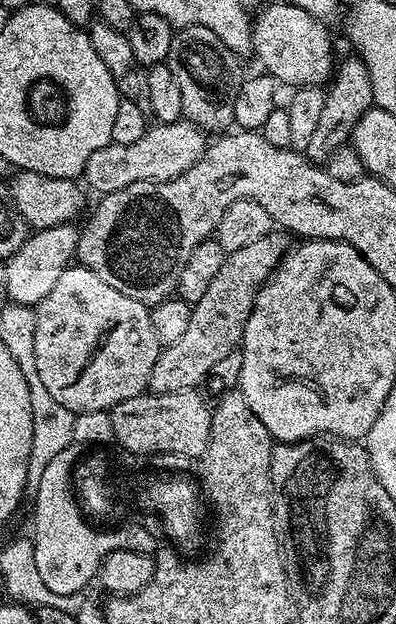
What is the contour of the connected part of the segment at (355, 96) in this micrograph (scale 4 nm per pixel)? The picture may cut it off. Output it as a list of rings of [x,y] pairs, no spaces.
[[[352,55],[345,62],[336,66],[335,72],[328,82],[323,99],[323,112],[319,124],[311,138],[311,143],[303,150],[306,157],[314,163],[325,163],[329,157],[350,144],[353,129],[363,119],[363,115],[374,107],[371,91],[371,75],[361,62],[360,56]]]

